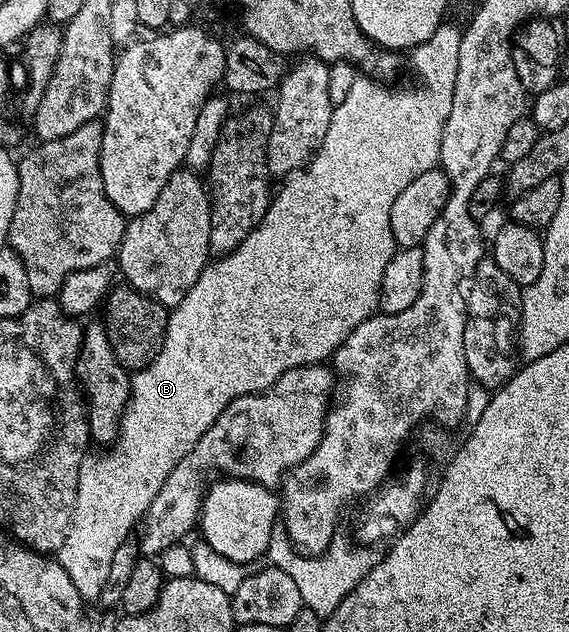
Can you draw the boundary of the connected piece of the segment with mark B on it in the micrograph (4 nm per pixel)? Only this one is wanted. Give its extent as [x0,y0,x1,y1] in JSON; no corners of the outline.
[58,24,462,600]

